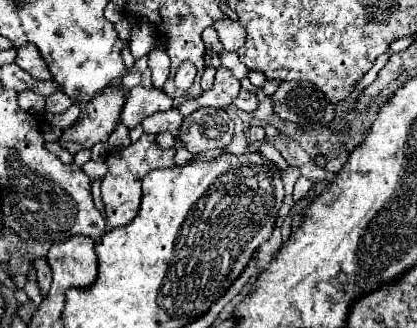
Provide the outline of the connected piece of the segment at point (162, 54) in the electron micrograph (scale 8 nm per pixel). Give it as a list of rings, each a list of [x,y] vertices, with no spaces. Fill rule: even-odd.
[[[152,49],[148,54],[148,66],[151,70],[155,88],[162,88],[170,73],[170,58],[165,51]]]

